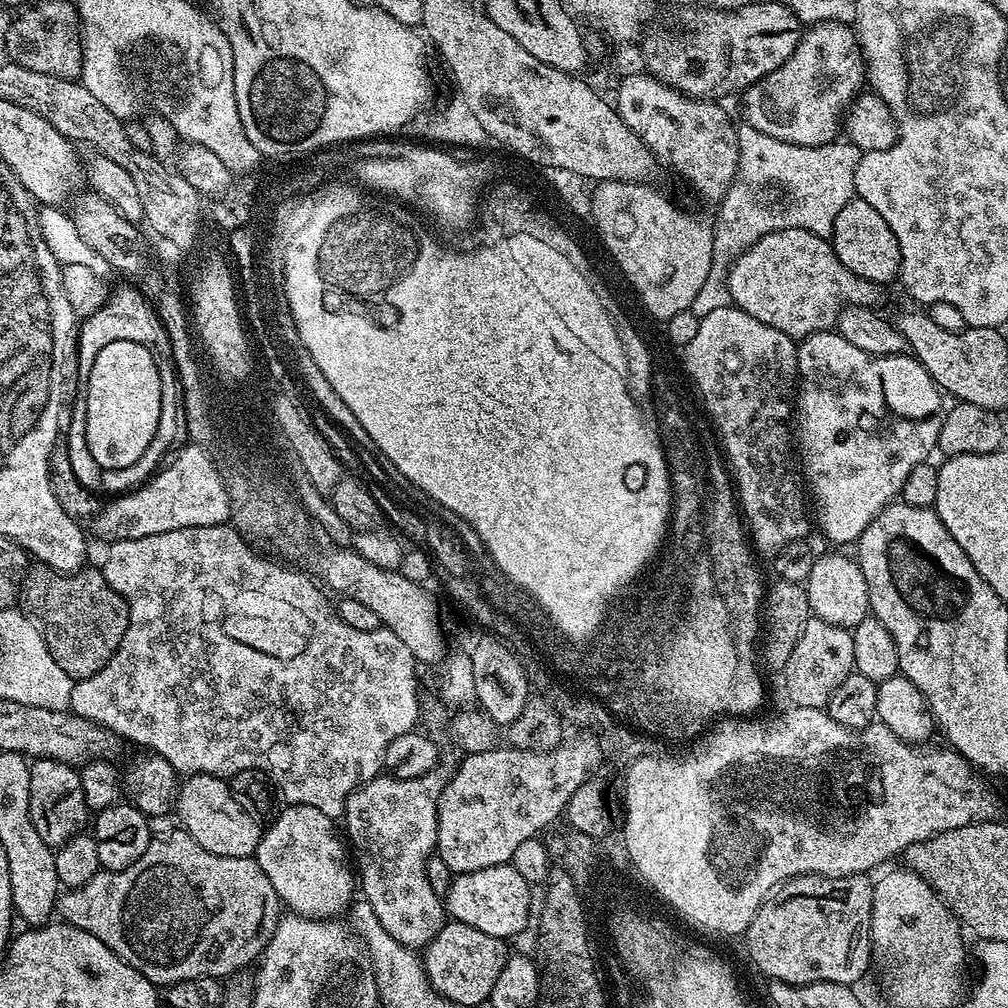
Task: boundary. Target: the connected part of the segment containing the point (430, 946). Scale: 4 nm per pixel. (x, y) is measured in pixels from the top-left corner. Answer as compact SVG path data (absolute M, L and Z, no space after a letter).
M459 922L446 924L433 935L423 949L423 975L432 991L439 996L458 1002L462 1006L480 1003L483 1005L488 999L488 991L492 989L493 981L496 980L496 973L502 967L501 941L490 934L482 934L482 930L474 926Z

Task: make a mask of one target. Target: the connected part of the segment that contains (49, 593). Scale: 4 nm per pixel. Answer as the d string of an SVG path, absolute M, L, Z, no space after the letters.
M47 566L37 567L40 580L23 581L18 604L24 616L38 630L54 662L73 678L96 672L115 653L128 625L126 605L95 567L78 572L56 572Z

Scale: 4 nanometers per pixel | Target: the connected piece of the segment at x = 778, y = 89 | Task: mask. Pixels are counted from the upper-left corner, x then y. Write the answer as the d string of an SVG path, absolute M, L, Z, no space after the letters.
M816 22L805 36L801 35L788 55L784 64L778 66L770 75L764 77L759 86L753 86L743 93L744 112L747 123L752 124L759 131L772 135L778 140L786 140L790 143L804 147L818 147L831 144L836 140L836 123L840 120L840 111L849 107L852 95L856 87L866 80L866 72L852 72L850 68L844 68L842 74L836 74L838 64L826 64L826 56L852 56L859 58L862 50L854 50L858 43L855 31L844 22Z

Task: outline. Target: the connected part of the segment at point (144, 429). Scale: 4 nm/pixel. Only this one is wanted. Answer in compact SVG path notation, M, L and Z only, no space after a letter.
M114 341L98 350L97 356L90 362L89 368L92 369L88 372L88 389L84 392L84 425L82 425L82 431L84 433L84 442L87 444L94 462L98 462L98 466L102 469L115 470L130 467L148 449L151 440L157 437L156 426L160 422L160 374L156 370L156 362L152 358L152 353L154 353L153 349L146 345L139 345L130 341Z

